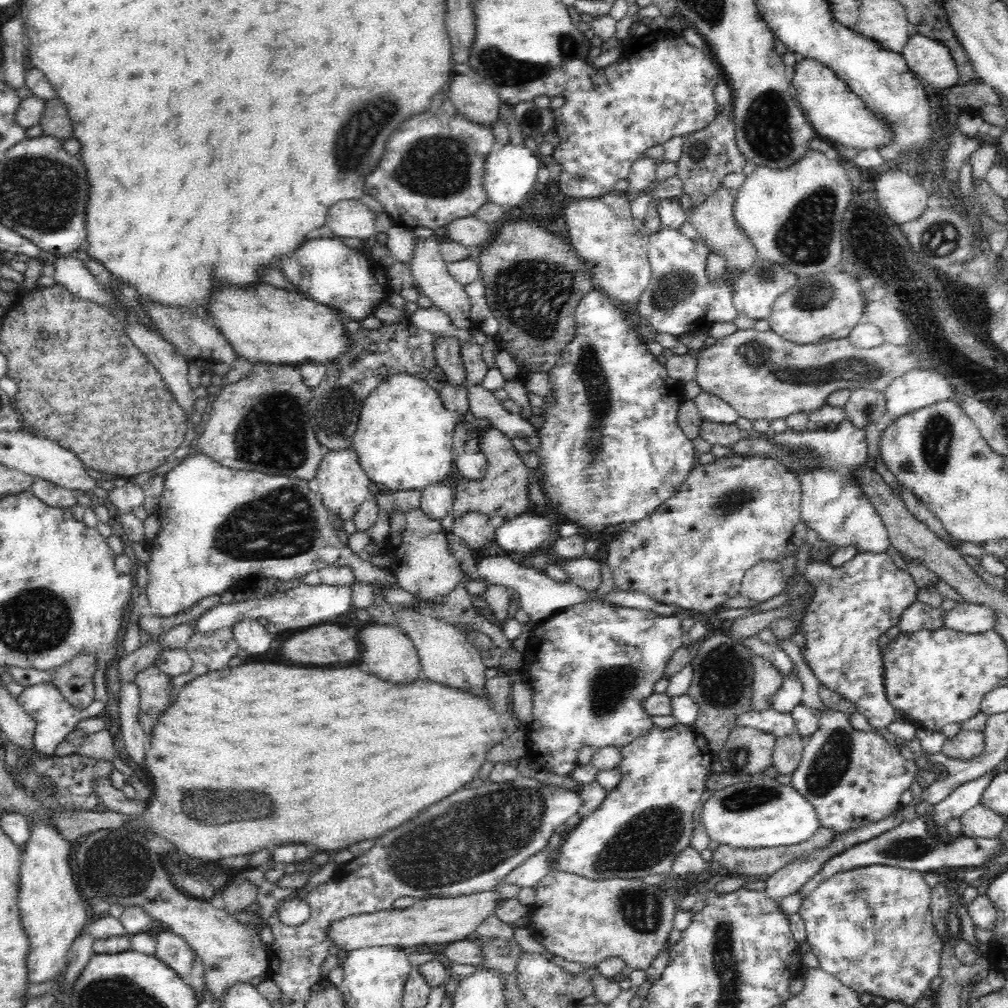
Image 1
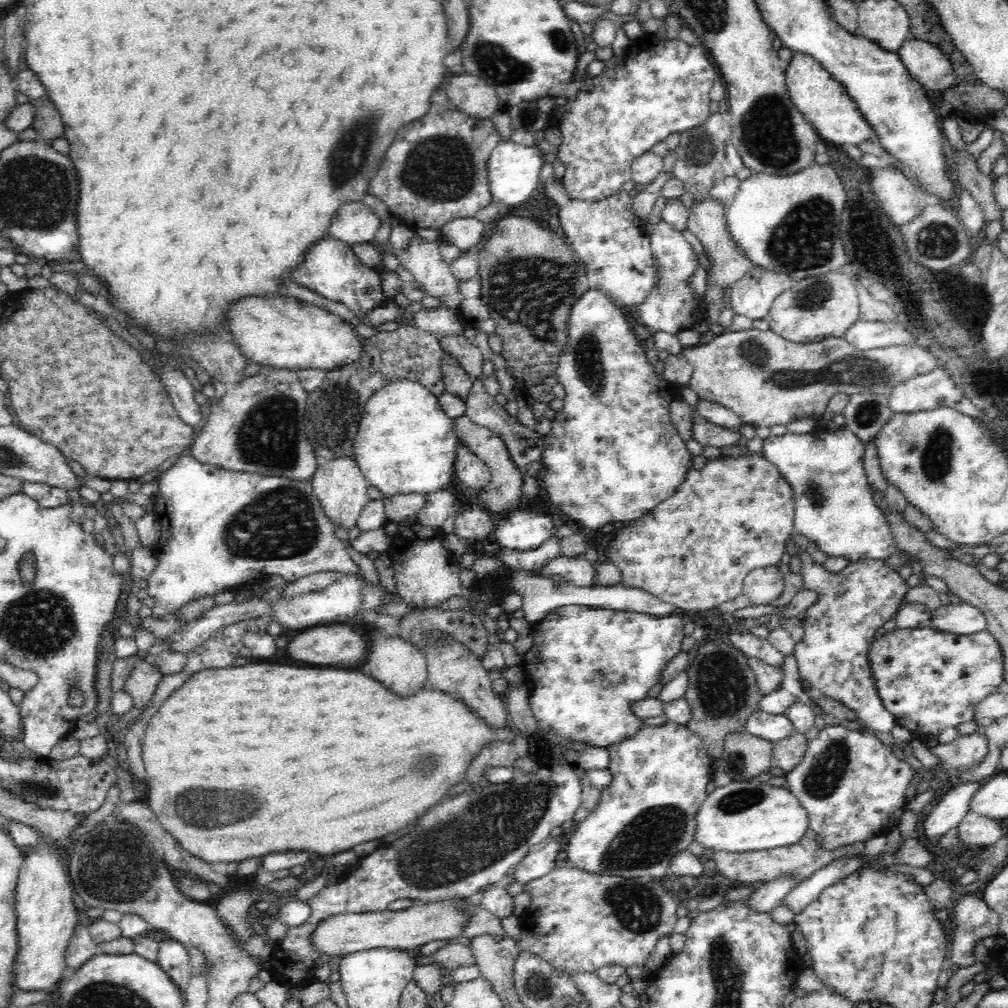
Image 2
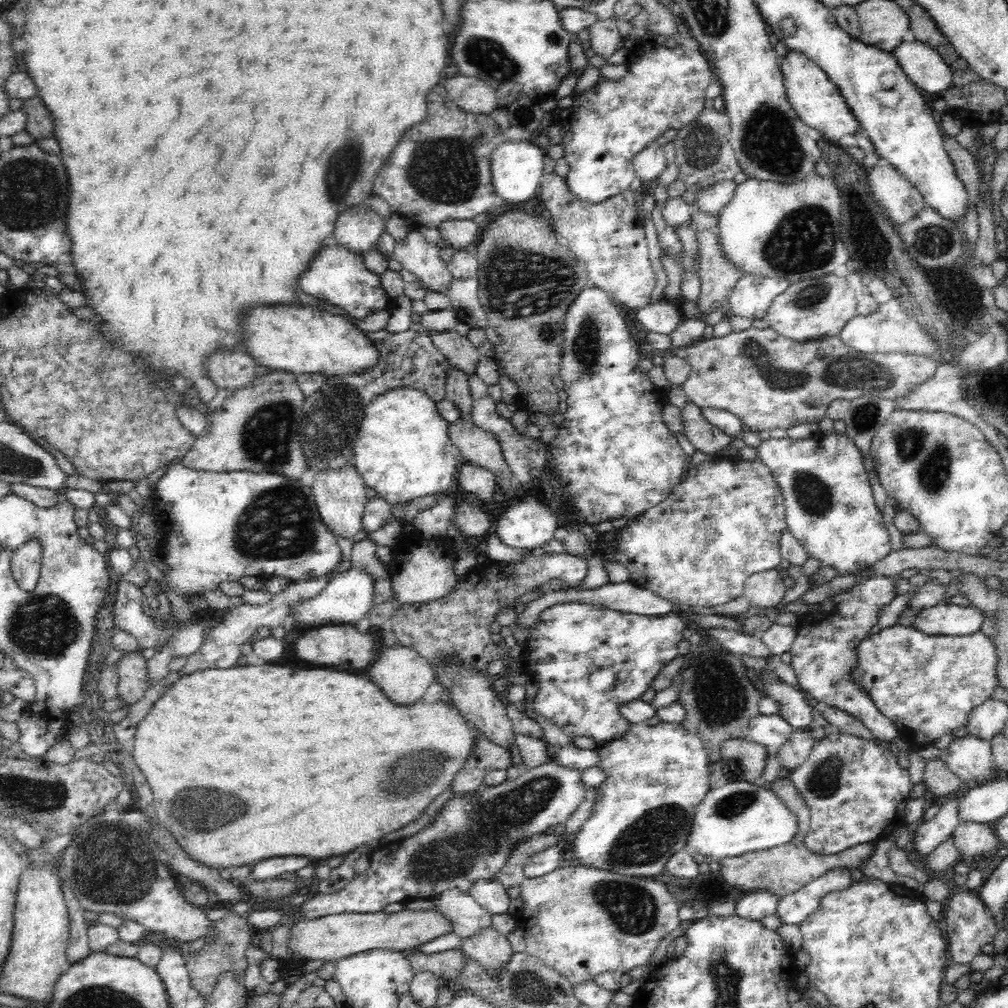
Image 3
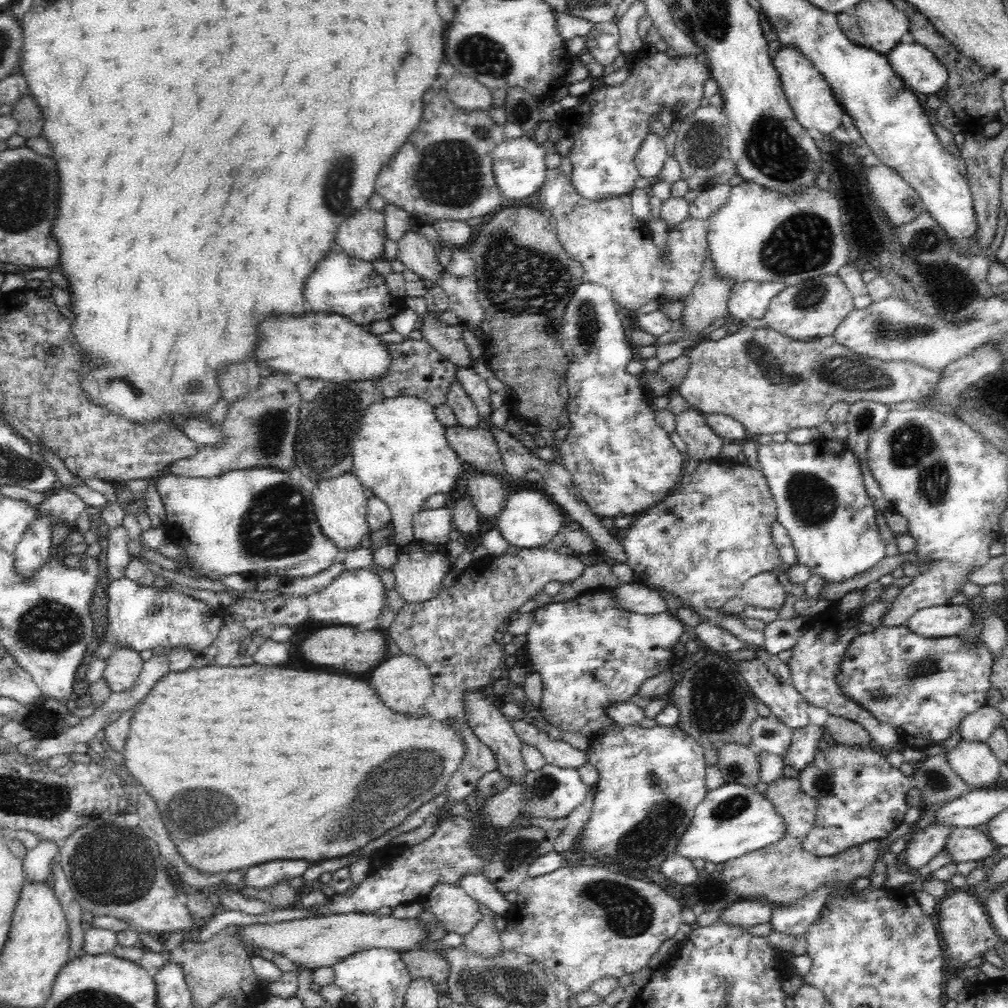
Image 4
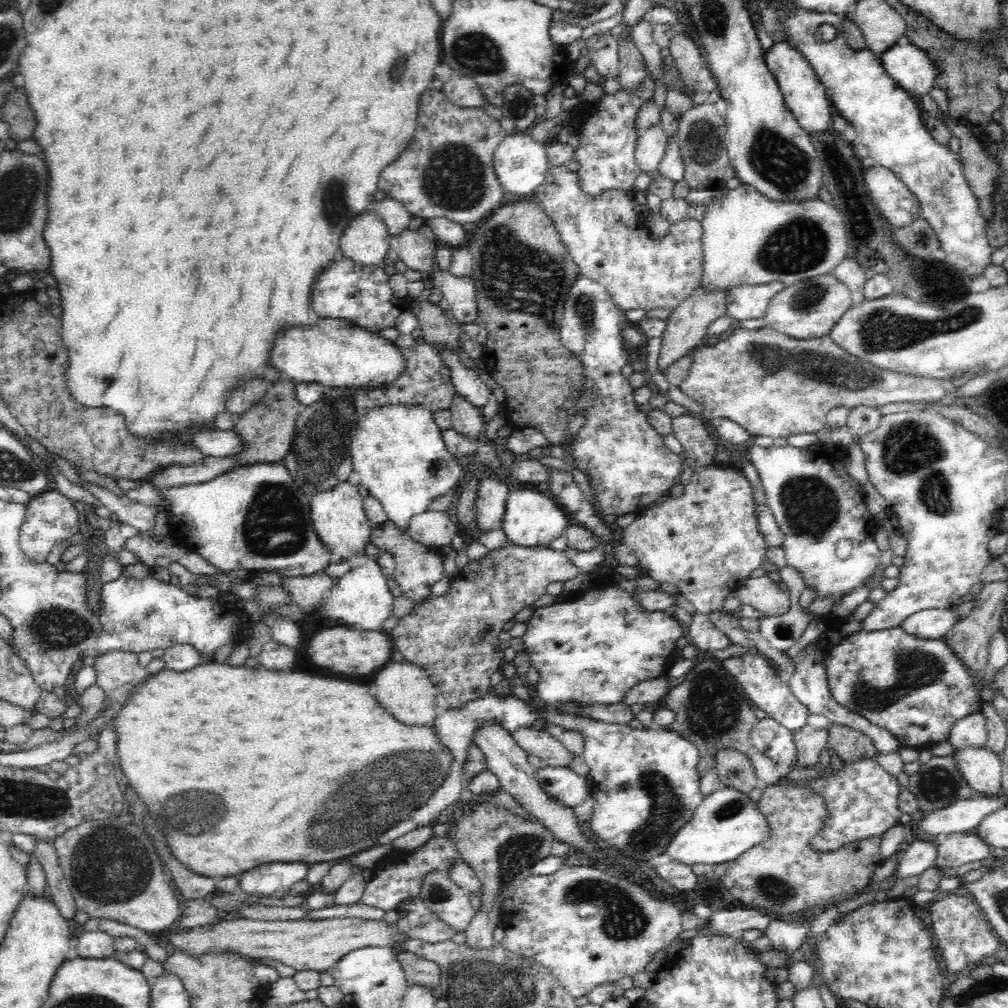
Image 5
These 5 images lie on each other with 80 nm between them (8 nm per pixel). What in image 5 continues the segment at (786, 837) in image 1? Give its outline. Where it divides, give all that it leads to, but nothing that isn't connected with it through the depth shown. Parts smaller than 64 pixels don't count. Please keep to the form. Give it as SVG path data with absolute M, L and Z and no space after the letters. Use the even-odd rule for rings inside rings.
M721 786L710 795L703 798L703 802L696 808L692 818L677 832L673 840L665 848L663 859L673 859L676 862L684 862L692 866L693 864L720 864L738 858L748 849L760 845L769 837L769 819L761 813L760 806L752 803L747 794L742 794L734 787Z

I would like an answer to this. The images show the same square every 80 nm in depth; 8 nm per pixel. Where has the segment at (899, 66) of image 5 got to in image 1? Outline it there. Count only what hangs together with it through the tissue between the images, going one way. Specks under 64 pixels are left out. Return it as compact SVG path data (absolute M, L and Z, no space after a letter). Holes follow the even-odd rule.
M911 31L900 53L910 70L932 88L951 88L958 83L956 63L943 42Z

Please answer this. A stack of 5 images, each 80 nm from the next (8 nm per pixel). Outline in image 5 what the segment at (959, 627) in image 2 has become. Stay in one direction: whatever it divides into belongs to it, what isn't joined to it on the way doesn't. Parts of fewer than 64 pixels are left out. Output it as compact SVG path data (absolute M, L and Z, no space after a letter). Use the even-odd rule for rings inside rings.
M954 607L946 610L932 608L919 610L911 614L899 626L906 631L906 634L912 634L918 638L940 639L957 622L957 614Z

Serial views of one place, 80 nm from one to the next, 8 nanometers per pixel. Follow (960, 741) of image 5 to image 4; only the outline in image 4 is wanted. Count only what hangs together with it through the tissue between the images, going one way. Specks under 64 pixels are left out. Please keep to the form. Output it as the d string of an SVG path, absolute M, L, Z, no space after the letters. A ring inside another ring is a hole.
M989 704L978 708L973 714L966 715L958 725L960 738L964 742L987 742L996 727L1003 726L998 706Z

